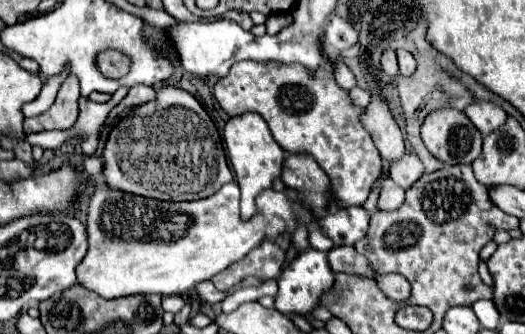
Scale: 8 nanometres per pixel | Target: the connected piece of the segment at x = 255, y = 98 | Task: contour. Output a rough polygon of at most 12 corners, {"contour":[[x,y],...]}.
{"contour":[[233,64],[213,94],[311,154],[341,208],[381,174],[361,108],[331,72]]}

